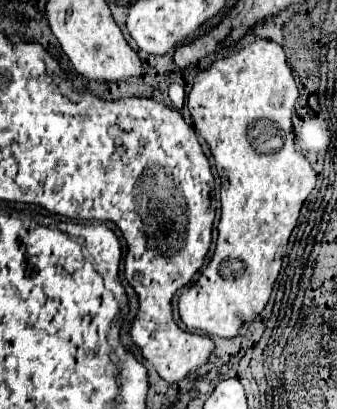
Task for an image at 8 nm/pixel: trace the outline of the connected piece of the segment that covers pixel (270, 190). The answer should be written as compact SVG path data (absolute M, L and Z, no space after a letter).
M257 38L239 52L197 72L187 108L201 138L209 144L222 181L221 220L211 262L177 302L189 330L235 338L239 326L267 306L281 258L299 210L315 188L315 170L295 150L291 112L299 98L283 48Z

